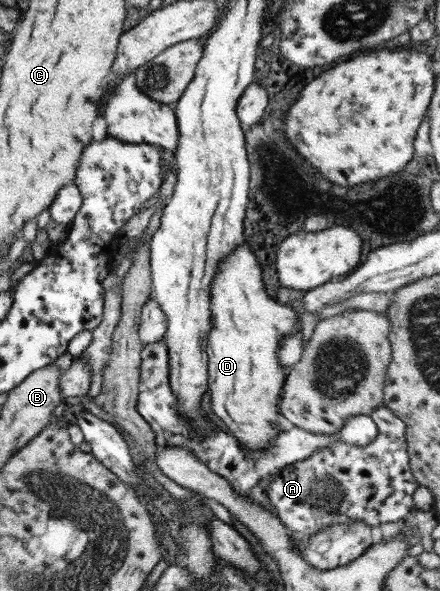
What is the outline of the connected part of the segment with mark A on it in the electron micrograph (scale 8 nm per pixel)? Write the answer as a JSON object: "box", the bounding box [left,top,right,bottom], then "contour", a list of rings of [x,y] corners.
{"box":[263,404,418,543],"contour":[[[383,404],[375,407],[369,416],[377,427],[376,438],[370,444],[347,448],[340,440],[332,442],[330,446],[318,448],[318,451],[306,459],[300,459],[283,467],[265,480],[267,488],[263,489],[267,492],[270,509],[296,543],[308,540],[310,535],[325,525],[347,521],[362,521],[377,533],[379,525],[388,521],[401,521],[413,506],[411,497],[418,485],[409,468],[409,455],[404,439],[405,423]]]}

